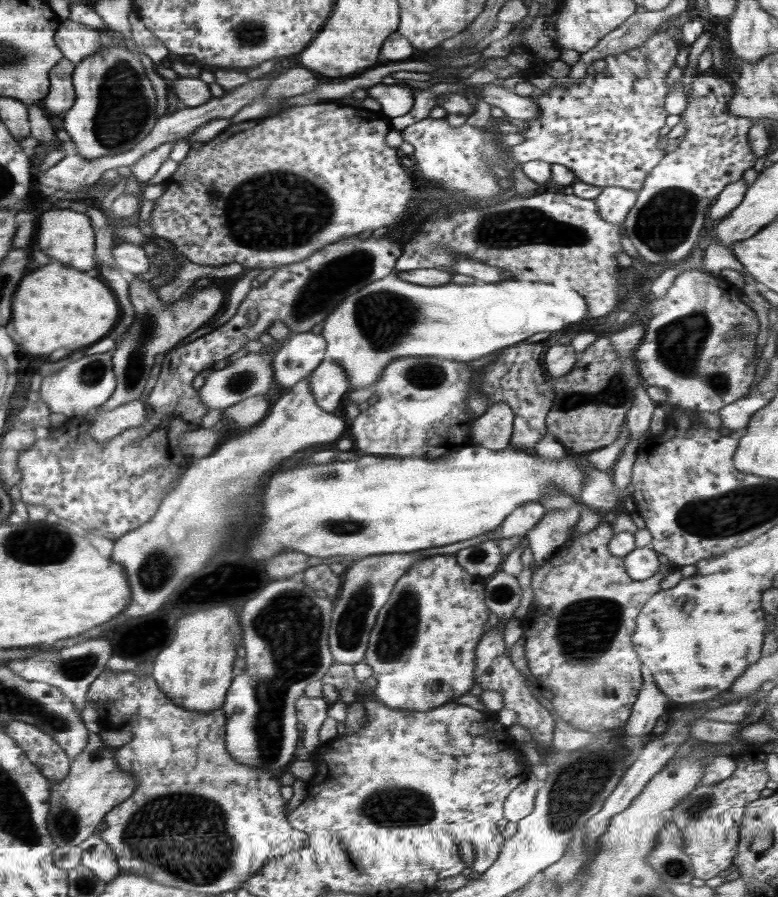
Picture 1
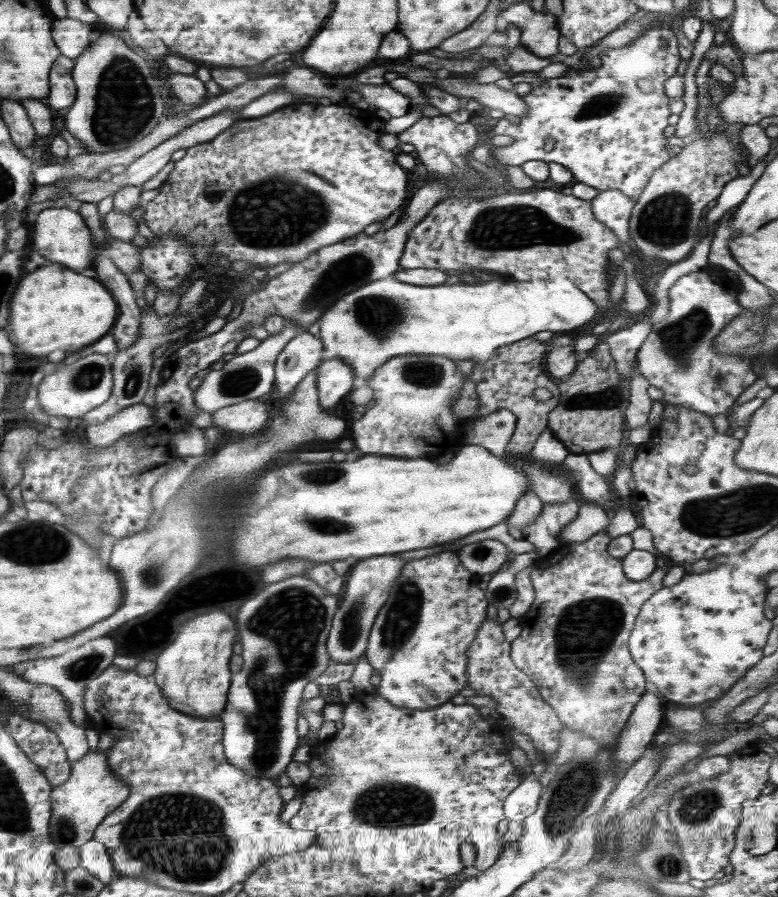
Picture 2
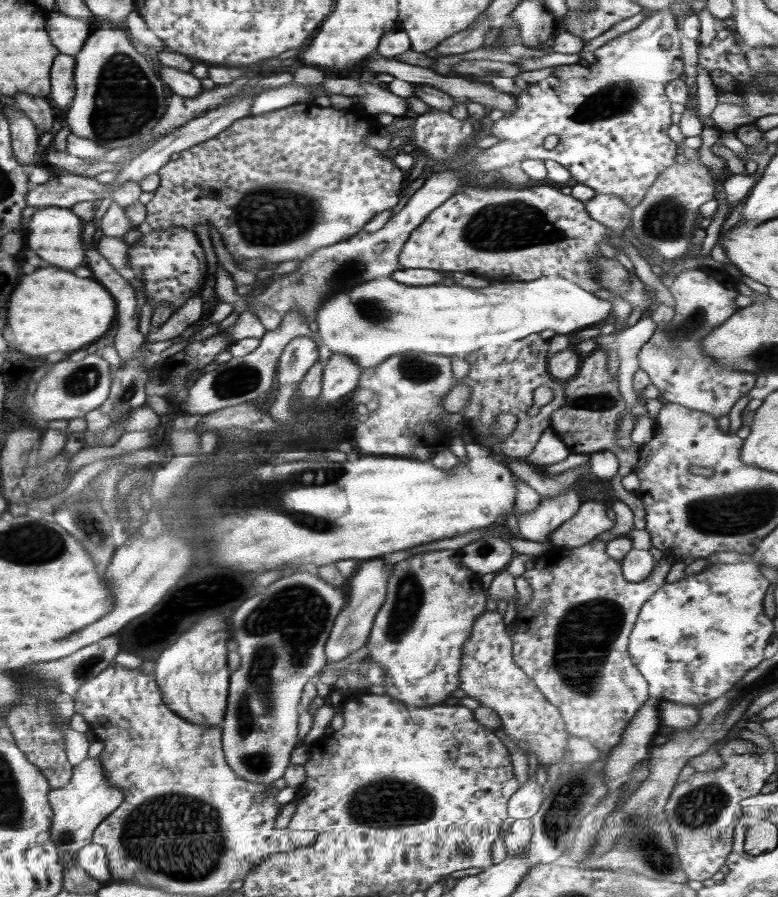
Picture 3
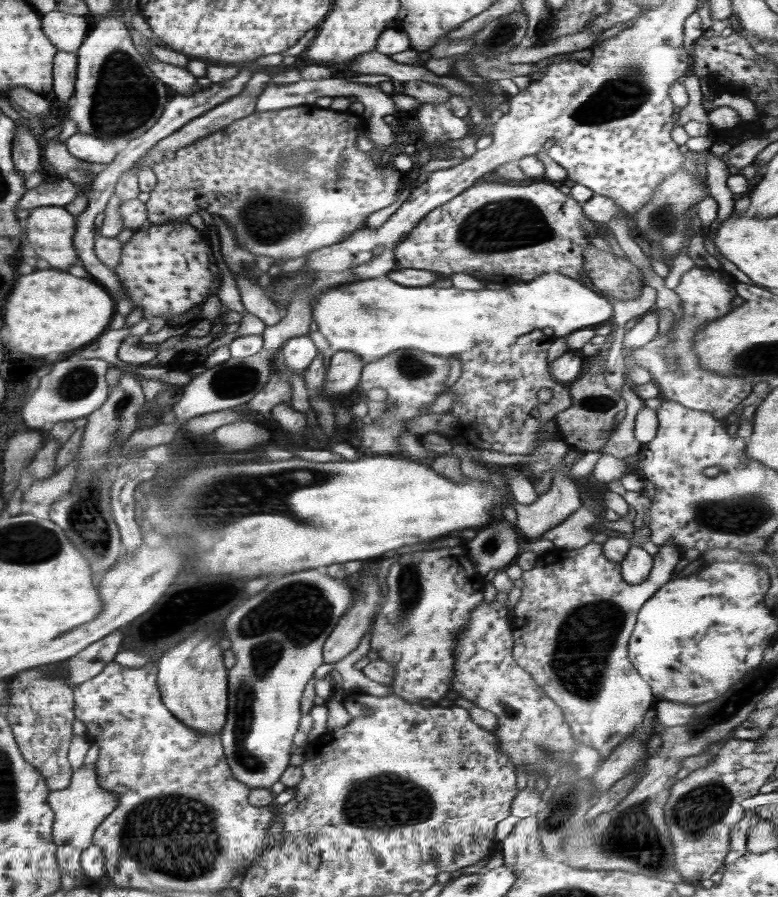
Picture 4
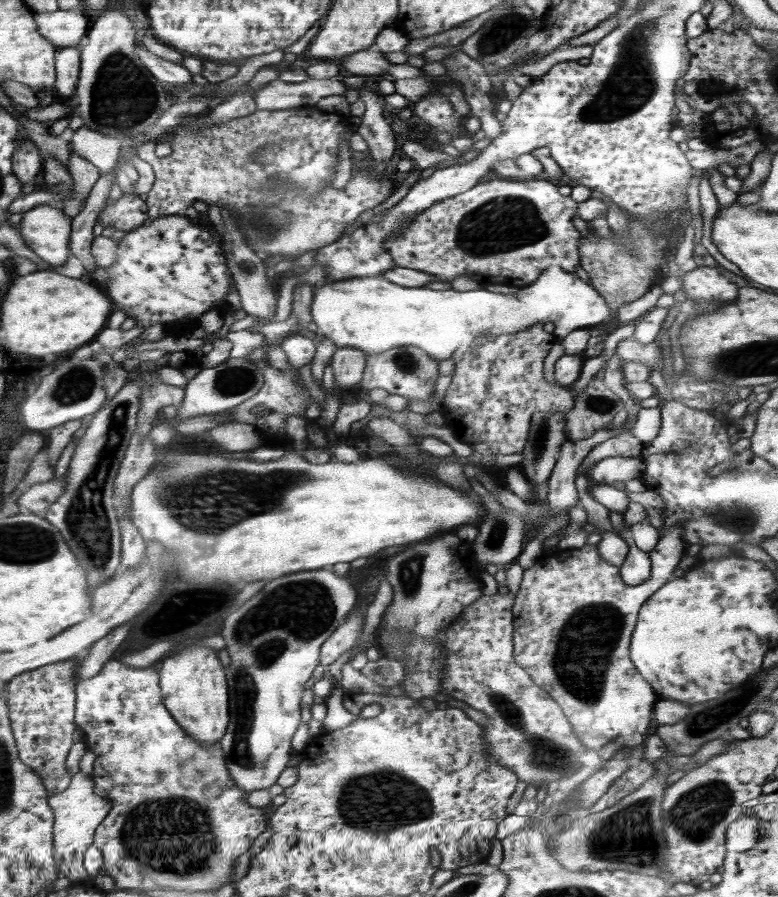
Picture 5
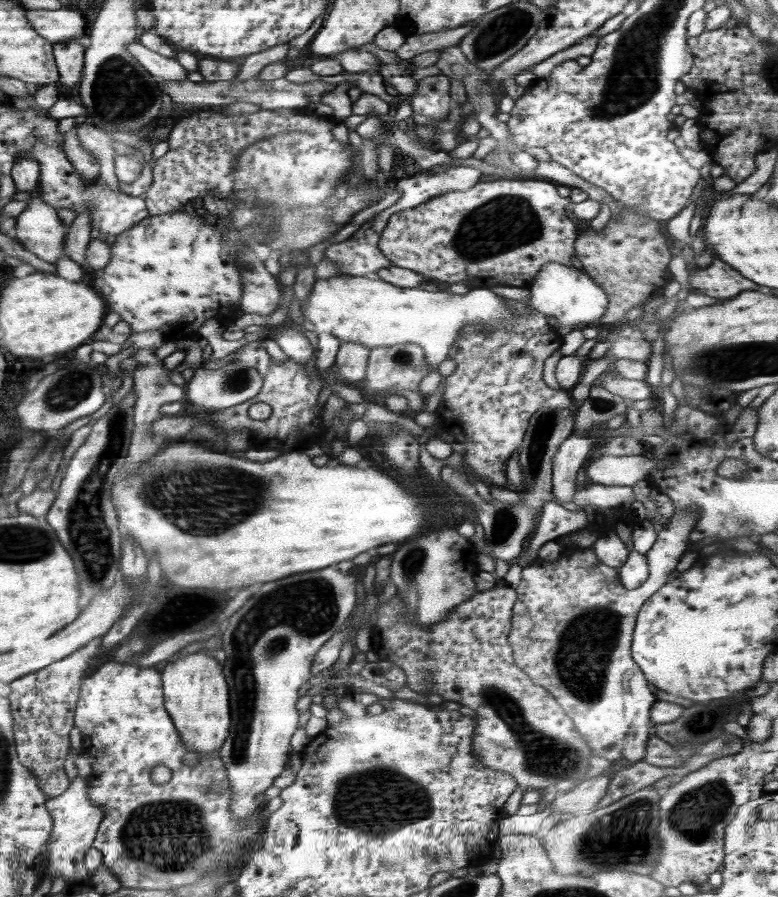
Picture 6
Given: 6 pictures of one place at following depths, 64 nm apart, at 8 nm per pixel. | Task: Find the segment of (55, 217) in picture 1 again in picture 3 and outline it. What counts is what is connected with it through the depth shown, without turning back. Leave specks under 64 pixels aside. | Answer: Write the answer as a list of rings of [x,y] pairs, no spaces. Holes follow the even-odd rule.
[[[42,207],[32,214],[32,220],[24,228],[28,236],[28,247],[40,258],[58,268],[74,270],[86,264],[86,246],[83,246],[84,221],[75,212],[65,207]]]

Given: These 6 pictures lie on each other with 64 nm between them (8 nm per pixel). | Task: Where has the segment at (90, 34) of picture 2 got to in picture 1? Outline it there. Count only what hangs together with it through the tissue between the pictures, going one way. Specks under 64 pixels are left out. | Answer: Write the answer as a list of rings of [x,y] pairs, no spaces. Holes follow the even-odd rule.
[[[69,18],[59,24],[55,34],[55,42],[63,51],[63,56],[75,64],[104,47],[103,41],[102,31],[71,21]]]

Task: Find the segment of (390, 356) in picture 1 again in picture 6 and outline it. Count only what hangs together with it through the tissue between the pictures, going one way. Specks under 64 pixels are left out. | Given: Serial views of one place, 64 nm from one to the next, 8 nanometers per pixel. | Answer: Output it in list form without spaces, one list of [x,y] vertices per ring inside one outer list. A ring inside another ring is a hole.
[[[557,262],[544,264],[534,283],[528,287],[530,299],[524,304],[547,317],[556,318],[560,324],[558,332],[564,336],[574,330],[576,324],[595,322],[607,311],[609,300],[606,291],[594,282],[593,276],[588,276],[584,270],[576,269],[573,265],[566,266]],[[335,275],[328,279],[318,279],[315,281],[312,292],[306,298],[306,302],[301,306],[305,320],[310,320],[315,325],[315,331],[319,334],[327,332],[333,334],[340,342],[357,342],[363,344],[368,350],[372,348],[388,348],[395,344],[405,342],[420,345],[427,360],[428,373],[438,371],[440,362],[447,359],[454,348],[453,342],[459,337],[459,330],[466,325],[484,325],[491,322],[504,323],[507,325],[513,321],[515,313],[510,317],[505,313],[502,302],[505,299],[495,298],[494,293],[489,288],[470,289],[464,296],[450,294],[446,288],[442,292],[424,292],[418,287],[404,288],[394,286],[385,280],[375,277]]]

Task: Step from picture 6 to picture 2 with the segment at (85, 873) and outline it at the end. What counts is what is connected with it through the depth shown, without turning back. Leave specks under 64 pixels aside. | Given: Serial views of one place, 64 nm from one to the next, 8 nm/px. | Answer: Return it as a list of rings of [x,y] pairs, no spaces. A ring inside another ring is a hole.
[[[91,727],[84,729],[88,741],[88,752],[72,763],[73,773],[69,780],[56,786],[56,794],[51,802],[56,802],[56,814],[51,814],[52,838],[60,842],[58,848],[70,846],[80,848],[95,837],[98,826],[131,794],[131,787],[126,786],[110,769],[110,759],[102,750],[97,750],[99,734]]]

